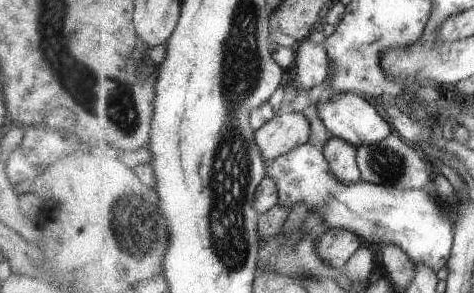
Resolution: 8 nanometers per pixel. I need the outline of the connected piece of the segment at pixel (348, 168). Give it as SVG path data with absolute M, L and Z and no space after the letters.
M330 137L322 149L330 170L344 184L356 184L362 179L357 164L357 148L342 138Z

